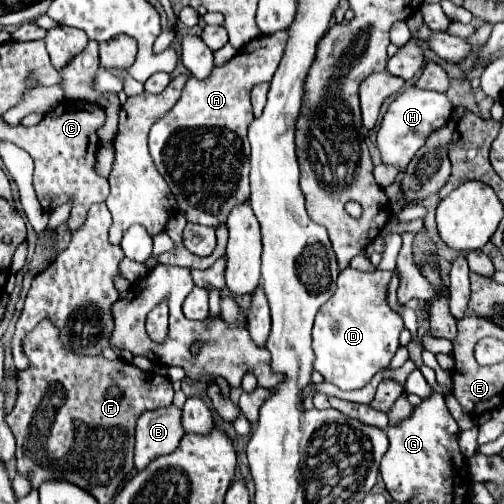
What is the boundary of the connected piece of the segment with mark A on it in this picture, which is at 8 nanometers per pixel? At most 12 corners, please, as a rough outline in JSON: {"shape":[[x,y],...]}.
{"shape":[[288,30],[250,40],[150,128],[186,220],[218,226],[248,188],[250,92]]}

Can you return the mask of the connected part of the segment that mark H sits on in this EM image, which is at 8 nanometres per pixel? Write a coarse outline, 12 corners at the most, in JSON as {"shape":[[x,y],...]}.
{"shape":[[406,88],[376,134],[382,164],[406,172],[454,112],[446,94]]}

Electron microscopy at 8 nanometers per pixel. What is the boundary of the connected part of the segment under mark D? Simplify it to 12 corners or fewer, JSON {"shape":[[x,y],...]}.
{"shape":[[342,270],[316,316],[314,370],[340,390],[390,366],[391,271]]}

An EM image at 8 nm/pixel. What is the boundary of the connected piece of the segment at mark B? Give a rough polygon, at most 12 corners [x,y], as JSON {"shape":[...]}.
{"shape":[[168,408],[138,418],[138,472],[174,452],[184,436],[182,412]]}

